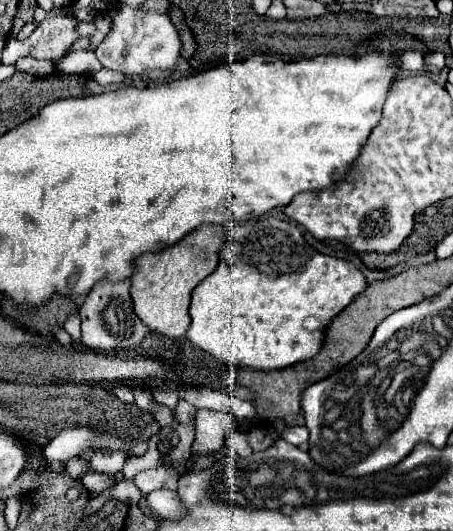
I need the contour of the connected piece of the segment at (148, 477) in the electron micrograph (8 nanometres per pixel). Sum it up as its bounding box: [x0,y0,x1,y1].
[134,466,180,496]

